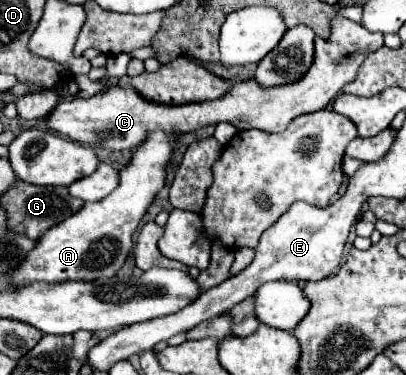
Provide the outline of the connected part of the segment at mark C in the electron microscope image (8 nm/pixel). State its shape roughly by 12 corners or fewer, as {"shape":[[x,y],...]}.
{"shape":[[333,18],[291,84],[151,106],[131,88],[61,98],[47,128],[107,152],[149,130],[285,130],[329,106],[383,34]]}

